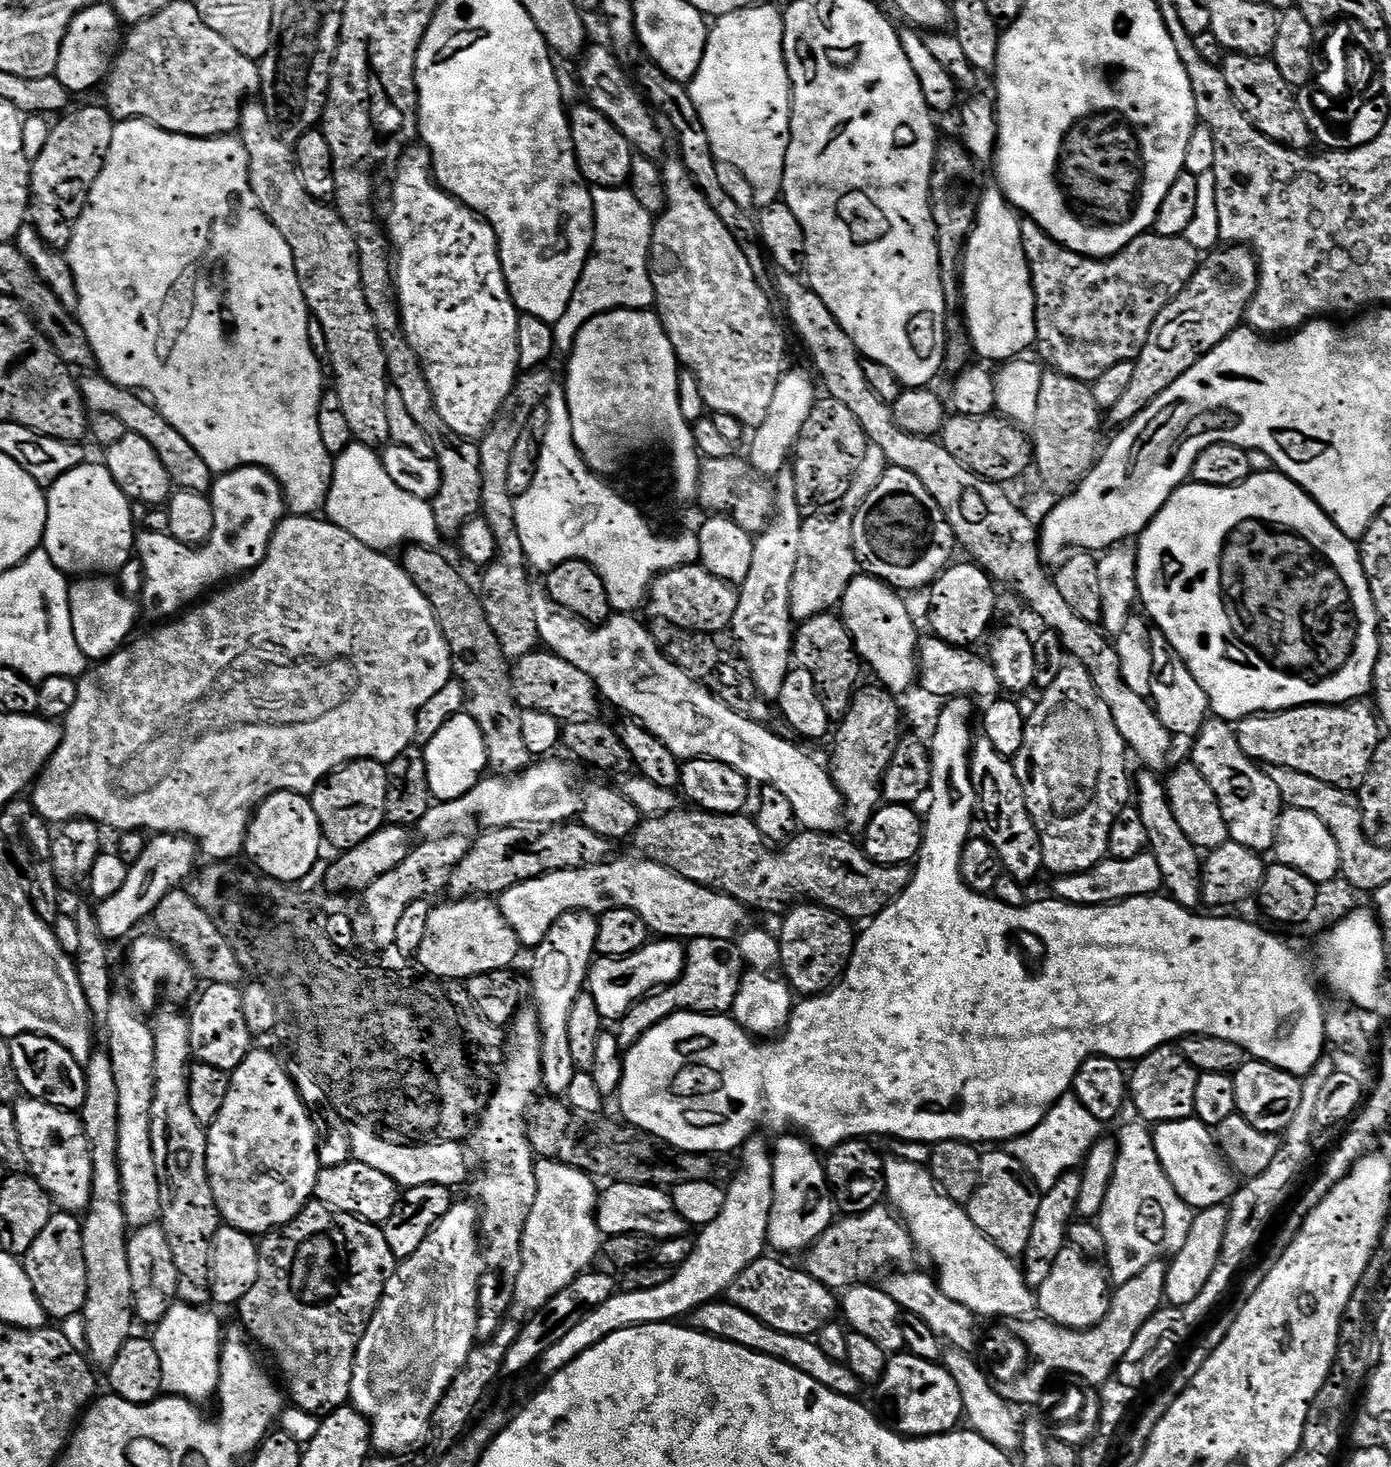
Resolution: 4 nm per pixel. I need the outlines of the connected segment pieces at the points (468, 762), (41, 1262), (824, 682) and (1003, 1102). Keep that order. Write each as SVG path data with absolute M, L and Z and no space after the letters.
M467 714L450 718L428 744L423 745L426 754L426 774L430 778L430 790L437 801L460 800L485 775L488 768L486 742L478 722Z
M63 1210L53 1211L50 1222L34 1238L34 1246L22 1258L26 1278L34 1286L34 1294L42 1306L45 1317L63 1322L84 1311L88 1282L86 1278L86 1253L82 1244L82 1220L79 1215Z
M831 611L803 621L794 632L794 660L799 667L810 670L829 718L834 722L843 720L862 684L862 661L843 619Z
M953 698L947 701L947 704L938 720L938 730L930 745L931 761L932 761L932 780L930 787L930 796L932 794L932 805L928 808L928 816L924 820L924 841L920 847L920 855L914 864L912 873L912 881L910 886L906 886L906 890L893 902L886 910L882 910L867 925L865 932L859 933L856 941L856 948L852 951L852 957L848 963L848 968L844 971L844 975L832 985L826 992L821 992L818 996L810 996L801 999L799 1003L793 1007L792 1016L788 1019L788 1027L784 1029L779 1038L773 1039L771 1042L761 1042L752 1033L741 1028L735 1020L724 1014L705 1014L702 1012L676 1012L672 1016L668 1016L658 1026L654 1026L644 1035L641 1040L624 1052L624 1077L620 1083L618 1093L618 1101L620 1100L619 1115L623 1117L627 1123L633 1128L641 1128L650 1134L654 1134L658 1138L662 1138L670 1146L674 1146L683 1152L707 1152L709 1154L728 1154L724 1152L735 1153L743 1148L744 1143L757 1131L756 1128L764 1119L767 1118L770 1123L777 1124L778 1127L784 1128L780 1130L788 1130L793 1124L793 1129L799 1130L817 1149L831 1150L837 1148L839 1144L844 1144L853 1138L873 1138L872 1136L897 1136L900 1140L921 1140L925 1146L939 1144L941 1140L967 1140L969 1144L977 1146L983 1145L983 1140L1001 1140L1007 1142L1013 1140L1015 1136L1026 1134L1030 1130L1034 1130L1034 1126L1038 1126L1038 1122L1042 1122L1045 1114L1051 1110L1063 1096L1069 1095L1072 1083L1076 1081L1078 1070L1082 1066L1082 1062L1086 1062L1092 1056L1109 1056L1111 1060L1121 1062L1135 1062L1141 1060L1146 1054L1150 1054L1154 1050L1165 1046L1175 1045L1184 1039L1185 1036L1213 1036L1214 1038L1226 1038L1226 1042L1238 1042L1238 1046L1242 1046L1249 1057L1254 1060L1261 1060L1267 1064L1272 1064L1276 1068L1286 1070L1290 1074L1298 1077L1305 1077L1312 1072L1315 1064L1325 1055L1326 1037L1324 1027L1324 1017L1326 1004L1320 1001L1320 996L1316 993L1316 984L1312 981L1312 976L1308 973L1308 968L1304 965L1304 960L1283 940L1280 936L1275 936L1272 932L1267 932L1264 928L1259 928L1256 924L1251 924L1248 920L1235 920L1232 916L1224 916L1228 914L1208 914L1212 916L1199 916L1199 911L1183 908L1181 904L1164 894L1155 896L1135 896L1129 900L1120 900L1117 904L1099 904L1098 906L1082 906L1081 904L1068 904L1064 900L1049 898L1049 900L1040 900L1037 904L1031 902L1025 903L1023 906L1015 908L1009 904L1004 904L1000 900L993 898L991 895L983 892L975 892L966 884L960 869L960 859L964 847L968 845L972 832L972 819L978 816L978 801L976 799L976 787L972 781L972 746L974 743L974 735L972 736L972 704L973 701L968 698Z

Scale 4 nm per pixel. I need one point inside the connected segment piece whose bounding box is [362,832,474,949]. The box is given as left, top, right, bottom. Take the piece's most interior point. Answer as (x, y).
(425, 871)

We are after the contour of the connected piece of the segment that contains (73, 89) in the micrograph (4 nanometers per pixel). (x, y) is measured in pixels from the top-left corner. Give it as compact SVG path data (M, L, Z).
M98 2L78 13L63 39L55 76L72 94L86 92L99 83L101 85L115 63L123 37L122 21L109 3Z

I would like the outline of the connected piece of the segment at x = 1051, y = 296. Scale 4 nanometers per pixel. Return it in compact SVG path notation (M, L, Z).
M1027 218L1021 219L1020 229L1024 239L1024 249L1028 251L1028 265L1032 268L1032 283L1036 286L1036 344L1038 349L1040 348L1041 357L1039 356L1039 359L1045 365L1048 363L1049 369L1055 370L1063 376L1073 376L1075 379L1087 382L1094 381L1102 374L1106 374L1106 370L1110 370L1110 366L1118 366L1127 360L1136 361L1140 356L1140 351L1146 346L1146 338L1150 338L1150 330L1154 326L1158 314L1162 314L1162 310L1166 310L1170 301L1178 298L1178 294L1182 294L1182 290L1188 285L1190 278L1194 278L1194 274L1200 269L1202 259L1201 249L1190 246L1190 242L1184 236L1159 236L1154 230L1149 230L1144 235L1134 238L1134 242L1126 245L1117 256L1097 258L1083 256L1062 246L1054 238L1050 238L1050 234L1046 234L1046 230L1042 230L1042 226L1038 226Z

